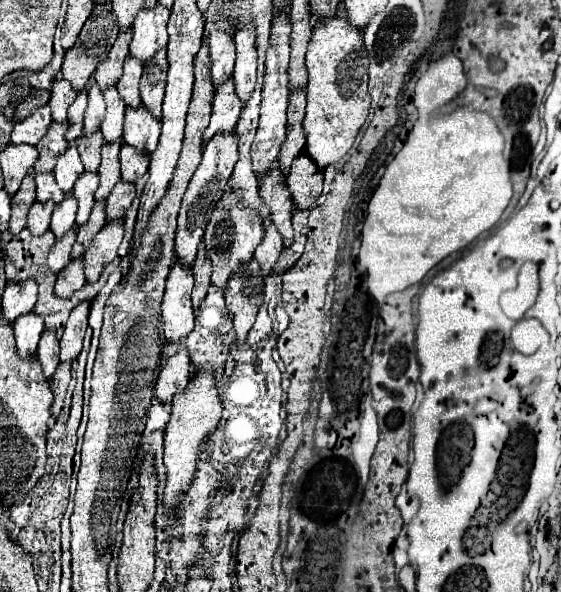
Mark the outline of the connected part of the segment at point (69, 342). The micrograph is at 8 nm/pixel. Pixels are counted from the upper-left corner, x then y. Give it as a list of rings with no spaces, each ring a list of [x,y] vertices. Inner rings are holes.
[[[83,302],[73,308],[65,324],[65,332],[61,336],[61,360],[75,360],[79,356],[87,328],[87,316],[89,316],[89,302]]]

